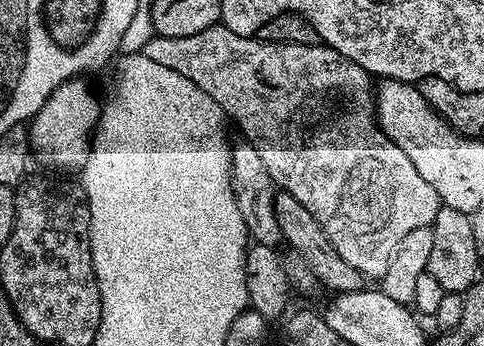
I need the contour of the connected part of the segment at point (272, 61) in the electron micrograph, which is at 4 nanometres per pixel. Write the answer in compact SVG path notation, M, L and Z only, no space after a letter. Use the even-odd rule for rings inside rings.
M219 23L202 30L202 34L190 34L190 38L166 38L153 34L146 42L142 55L151 58L153 62L159 62L161 66L166 66L170 70L178 70L182 78L190 78L203 92L210 94L210 98L214 98L218 106L222 106L225 117L230 118L231 123L233 120L240 127L240 132L244 135L241 137L247 143L252 144L254 150L258 150L258 158L262 158L262 163L266 165L273 185L277 189L289 192L294 198L298 198L298 202L302 202L302 206L306 206L306 210L310 210L310 214L318 218L318 226L324 228L324 233L330 238L334 250L338 250L338 254L346 258L346 262L350 262L350 266L354 266L354 270L361 276L365 278L384 276L386 266L390 266L390 258L394 250L398 250L398 242L402 242L402 238L406 238L406 234L414 230L435 225L442 207L438 198L438 190L434 190L434 186L430 186L430 182L426 182L426 178L422 178L422 174L414 170L414 162L410 162L410 158L406 158L406 154L402 154L402 150L398 150L398 146L394 146L390 138L386 138L386 134L377 124L373 77L369 76L365 68L350 62L350 58L338 54L327 44L323 42L312 45L267 44L257 38L234 34L234 30Z

